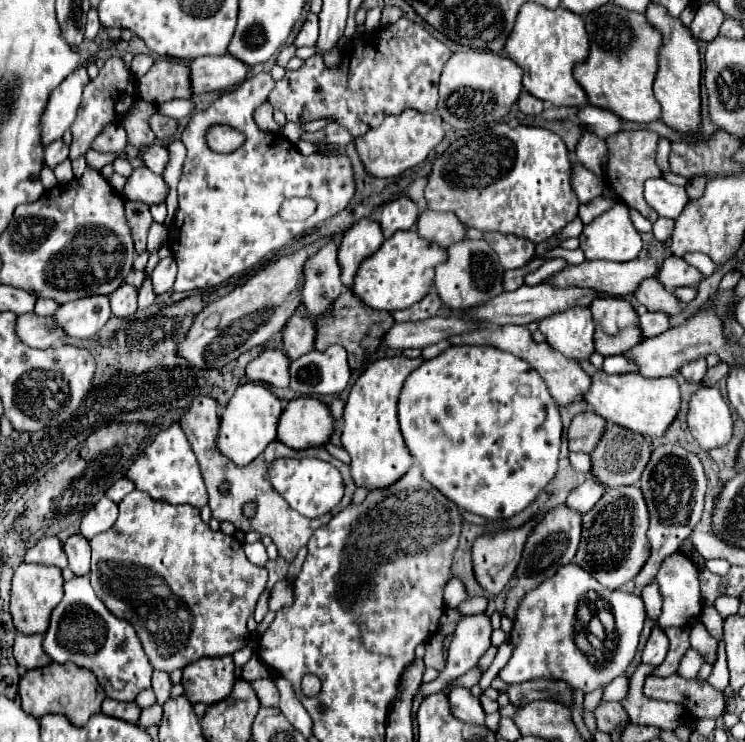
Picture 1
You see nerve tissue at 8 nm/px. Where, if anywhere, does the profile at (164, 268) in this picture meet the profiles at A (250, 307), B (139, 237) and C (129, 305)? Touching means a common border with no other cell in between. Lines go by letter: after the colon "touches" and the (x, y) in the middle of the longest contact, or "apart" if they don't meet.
A: apart
B: apart
C: apart

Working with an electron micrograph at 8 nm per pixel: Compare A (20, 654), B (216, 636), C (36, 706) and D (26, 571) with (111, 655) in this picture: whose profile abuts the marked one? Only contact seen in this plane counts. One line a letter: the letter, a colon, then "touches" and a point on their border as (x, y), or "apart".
A: touches (45, 650)
B: touches (122, 618)
C: touches (87, 669)
D: touches (55, 606)

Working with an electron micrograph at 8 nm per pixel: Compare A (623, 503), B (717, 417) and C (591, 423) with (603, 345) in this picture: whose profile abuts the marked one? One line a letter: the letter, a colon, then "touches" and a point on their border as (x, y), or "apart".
A: apart
B: apart
C: apart

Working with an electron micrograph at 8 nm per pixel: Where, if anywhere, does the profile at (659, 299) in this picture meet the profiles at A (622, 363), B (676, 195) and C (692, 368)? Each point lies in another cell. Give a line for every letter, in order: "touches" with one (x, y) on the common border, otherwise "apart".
A: apart
B: apart
C: apart

